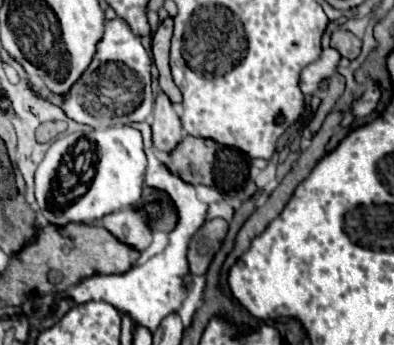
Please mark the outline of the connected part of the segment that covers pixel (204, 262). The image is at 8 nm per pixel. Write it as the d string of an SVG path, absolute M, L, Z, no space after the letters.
M213 218L207 220L201 230L191 238L189 244L189 266L195 276L205 274L213 256L221 248L221 242L229 230L229 222L223 218Z

